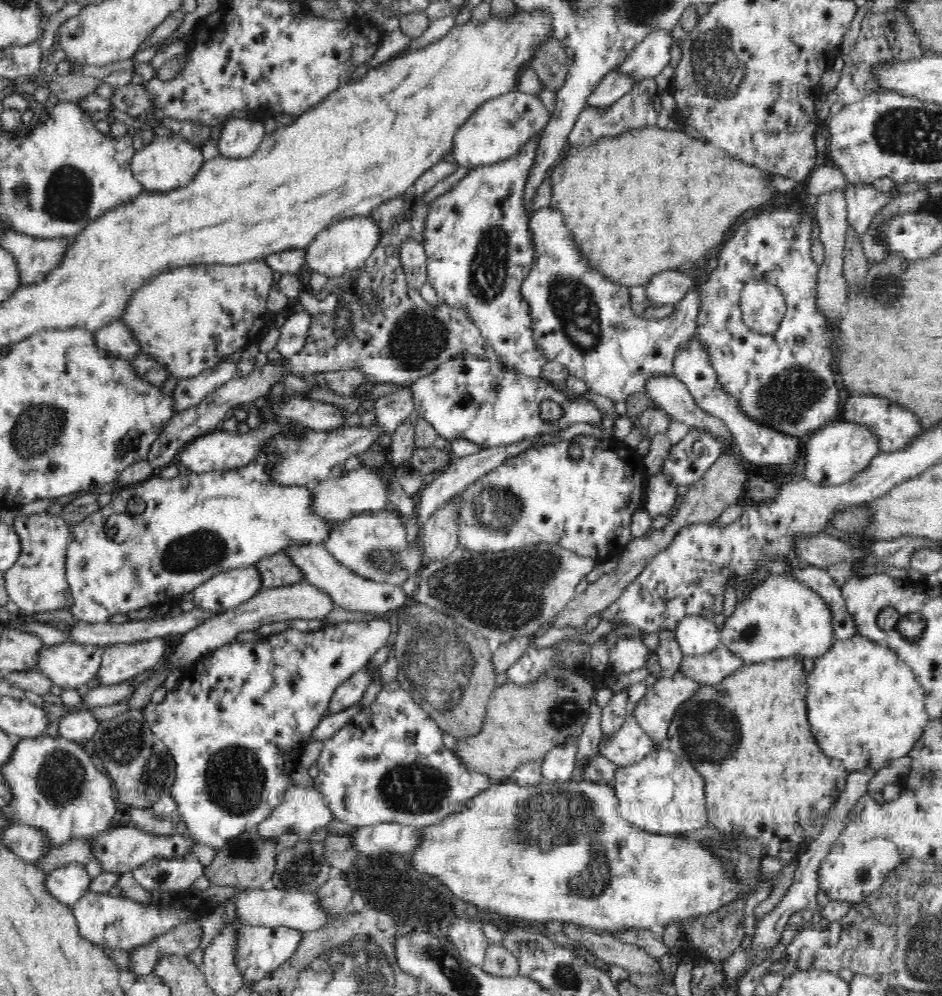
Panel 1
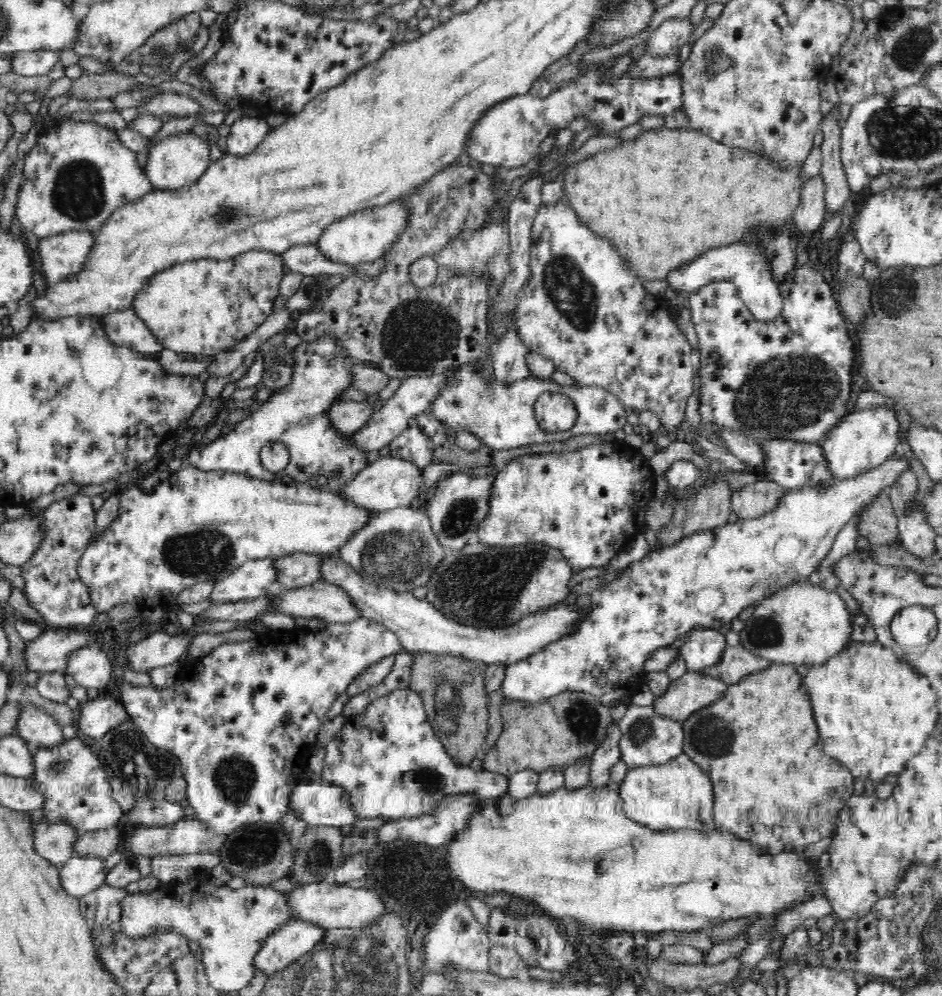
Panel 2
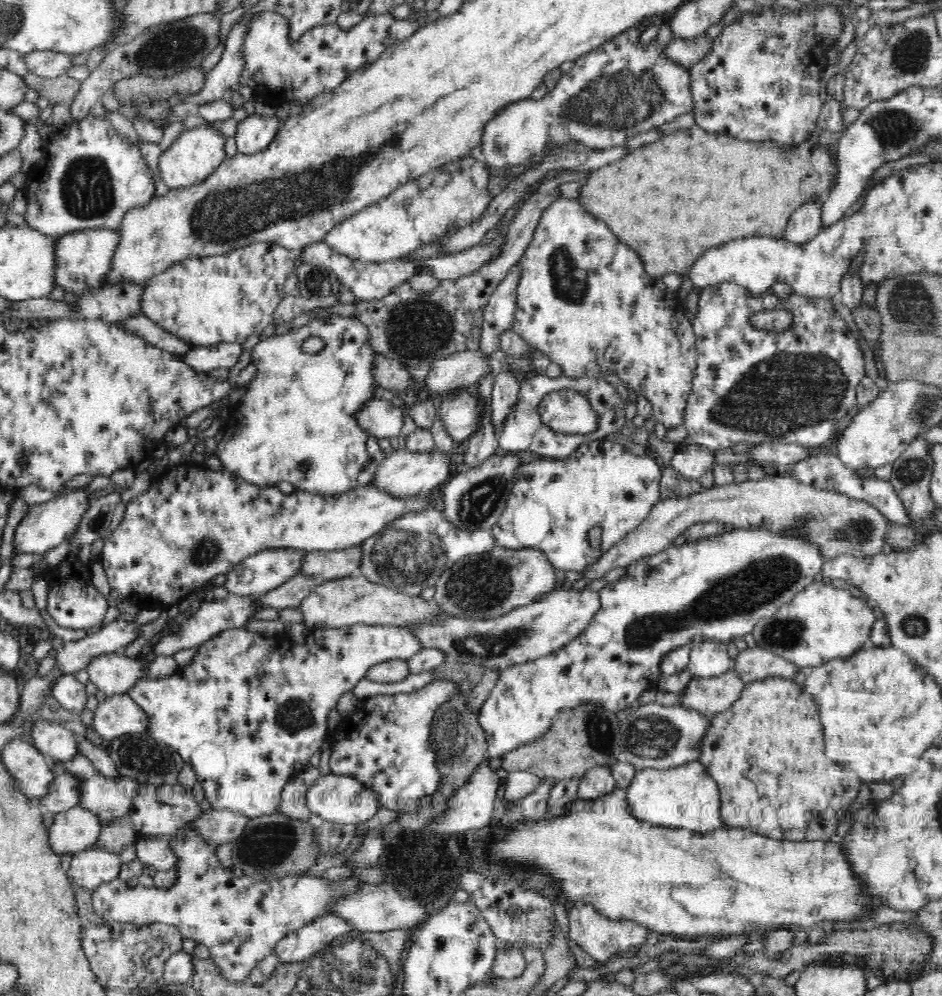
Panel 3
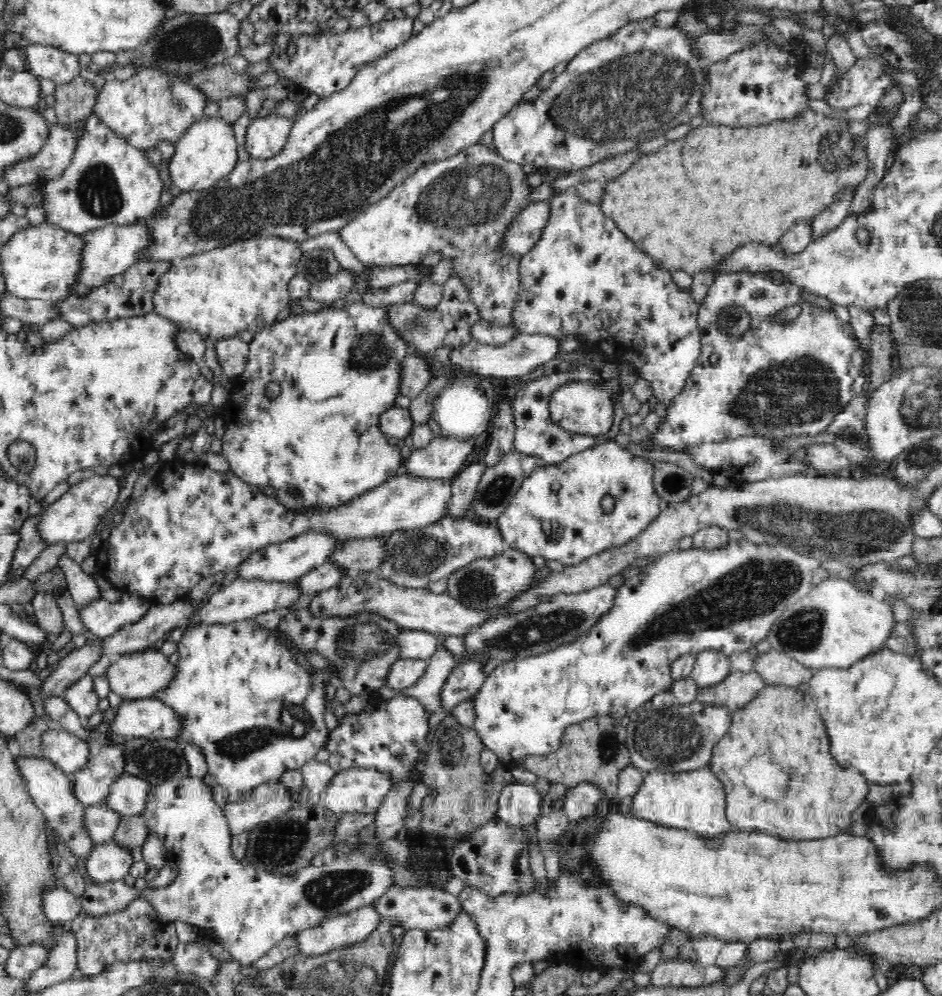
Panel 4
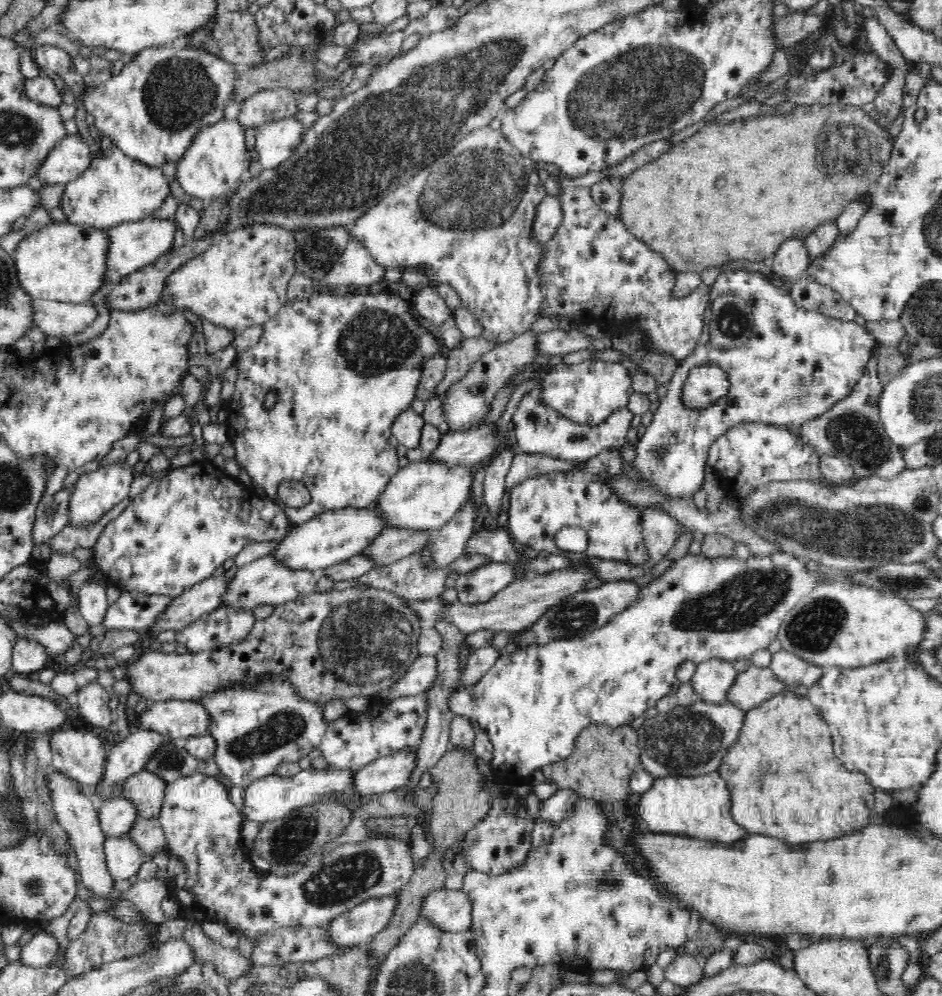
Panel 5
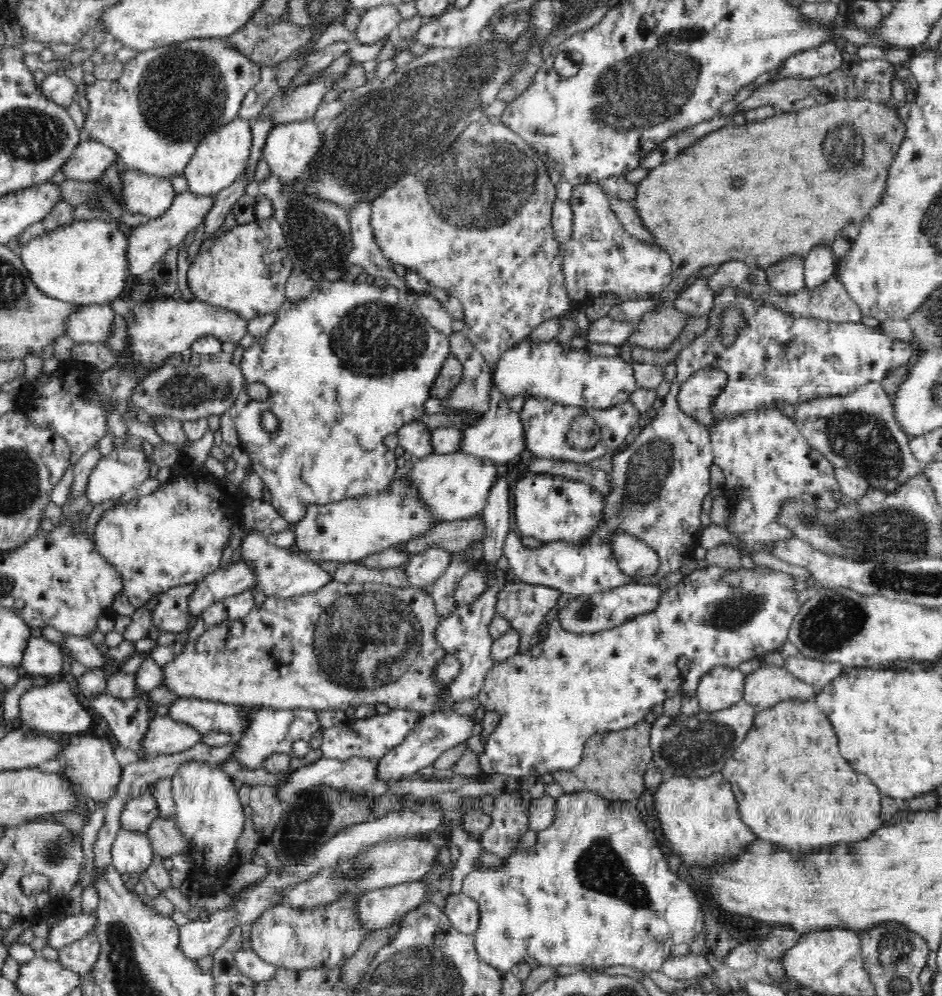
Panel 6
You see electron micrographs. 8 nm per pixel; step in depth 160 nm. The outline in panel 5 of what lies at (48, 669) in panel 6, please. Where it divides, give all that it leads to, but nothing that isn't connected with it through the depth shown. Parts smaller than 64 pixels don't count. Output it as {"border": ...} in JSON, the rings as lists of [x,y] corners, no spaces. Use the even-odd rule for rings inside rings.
{"border":[[[32,637],[19,638],[12,654],[12,668],[16,673],[30,676],[46,668],[50,664],[50,656],[40,641]]]}

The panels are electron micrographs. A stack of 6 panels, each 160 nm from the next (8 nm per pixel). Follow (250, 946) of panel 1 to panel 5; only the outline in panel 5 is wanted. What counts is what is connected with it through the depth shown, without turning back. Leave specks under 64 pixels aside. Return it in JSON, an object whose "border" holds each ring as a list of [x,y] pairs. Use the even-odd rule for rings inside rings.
{"border":[[[399,892],[370,897],[329,922],[332,941],[340,947],[364,946],[390,924],[398,906]]]}

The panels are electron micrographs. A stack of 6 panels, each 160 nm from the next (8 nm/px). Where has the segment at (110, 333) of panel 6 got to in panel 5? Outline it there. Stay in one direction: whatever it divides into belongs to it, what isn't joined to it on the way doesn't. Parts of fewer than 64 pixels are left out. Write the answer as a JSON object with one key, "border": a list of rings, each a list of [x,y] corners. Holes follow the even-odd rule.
{"border":[[[34,299],[34,321],[46,335],[70,338],[84,332],[98,316],[92,303],[72,304],[52,300]]]}

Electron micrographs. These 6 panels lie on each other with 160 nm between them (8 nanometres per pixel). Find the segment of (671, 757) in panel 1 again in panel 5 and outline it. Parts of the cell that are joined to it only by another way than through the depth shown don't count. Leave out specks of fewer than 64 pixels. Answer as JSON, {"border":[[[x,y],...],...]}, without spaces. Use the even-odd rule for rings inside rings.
{"border":[[[718,771],[692,777],[658,777],[652,788],[641,794],[636,808],[642,821],[656,834],[672,834],[728,844],[742,840],[746,830],[733,820],[730,789]]]}

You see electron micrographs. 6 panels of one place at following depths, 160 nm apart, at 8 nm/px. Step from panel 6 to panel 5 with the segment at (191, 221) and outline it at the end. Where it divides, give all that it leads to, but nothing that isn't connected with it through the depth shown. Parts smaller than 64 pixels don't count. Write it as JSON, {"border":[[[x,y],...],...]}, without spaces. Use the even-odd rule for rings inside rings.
{"border":[[[146,218],[131,223],[121,223],[107,230],[111,241],[110,252],[108,252],[109,272],[107,282],[118,285],[120,282],[134,272],[139,272],[142,268],[150,267],[160,256],[168,254],[174,234],[178,230],[178,220],[161,220]]]}

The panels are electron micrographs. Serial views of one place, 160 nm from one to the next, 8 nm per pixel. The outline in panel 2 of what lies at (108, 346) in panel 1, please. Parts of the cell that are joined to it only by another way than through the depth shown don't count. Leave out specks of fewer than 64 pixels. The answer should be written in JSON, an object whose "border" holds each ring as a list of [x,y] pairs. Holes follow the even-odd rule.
{"border":[[[134,307],[110,311],[102,316],[106,333],[118,346],[125,346],[145,353],[158,353],[165,349],[146,323],[136,315]]]}

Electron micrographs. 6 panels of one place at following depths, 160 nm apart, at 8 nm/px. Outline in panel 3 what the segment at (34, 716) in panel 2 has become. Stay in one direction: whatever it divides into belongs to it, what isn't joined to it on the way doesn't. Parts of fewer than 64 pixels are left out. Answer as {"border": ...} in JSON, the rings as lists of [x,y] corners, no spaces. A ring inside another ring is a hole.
{"border":[[[40,720],[33,727],[32,738],[33,746],[53,763],[64,765],[81,754],[76,744],[78,740],[67,725]]]}

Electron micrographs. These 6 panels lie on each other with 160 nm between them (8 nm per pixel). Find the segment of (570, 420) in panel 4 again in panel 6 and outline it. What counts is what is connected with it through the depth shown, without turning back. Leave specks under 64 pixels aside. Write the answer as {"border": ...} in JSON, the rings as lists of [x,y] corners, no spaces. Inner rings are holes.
{"border":[[[524,337],[510,350],[499,354],[498,360],[493,366],[493,371],[491,371],[491,383],[493,388],[507,400],[519,394],[524,398],[536,396],[552,399],[561,405],[602,409],[628,401],[630,394],[638,388],[633,366],[624,361],[620,355],[614,357],[596,356],[596,354],[590,354],[588,348],[574,348],[572,344],[562,344],[562,342],[555,339],[546,342],[538,340],[537,342],[537,340],[531,340],[528,337]]]}

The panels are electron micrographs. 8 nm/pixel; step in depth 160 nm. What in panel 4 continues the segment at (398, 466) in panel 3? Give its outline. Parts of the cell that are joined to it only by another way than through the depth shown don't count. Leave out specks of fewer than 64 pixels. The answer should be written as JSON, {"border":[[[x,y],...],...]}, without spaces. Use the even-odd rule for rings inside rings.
{"border":[[[436,437],[422,449],[414,449],[403,461],[406,472],[425,478],[454,478],[462,468],[468,456],[474,452],[476,440],[454,437]]]}

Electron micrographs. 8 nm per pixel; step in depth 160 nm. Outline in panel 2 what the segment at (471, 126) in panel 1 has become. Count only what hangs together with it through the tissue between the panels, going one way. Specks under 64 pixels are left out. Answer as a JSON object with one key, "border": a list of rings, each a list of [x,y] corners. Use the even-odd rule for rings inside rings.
{"border":[[[609,59],[606,64],[604,64],[604,61],[596,62],[596,64],[592,64],[592,62],[586,64],[586,62],[580,61],[577,66],[580,66],[580,72],[577,72],[570,82],[566,82],[566,84],[553,90],[545,99],[528,93],[522,96],[514,96],[514,98],[504,100],[504,102],[490,108],[472,128],[470,140],[466,144],[466,152],[472,162],[476,165],[483,163],[495,167],[520,168],[538,155],[542,142],[550,134],[568,128],[574,120],[586,120],[587,126],[598,124],[596,136],[603,136],[604,134],[620,134],[624,128],[638,124],[644,116],[652,116],[652,114],[665,116],[672,114],[674,110],[683,108],[682,81],[679,72],[642,79],[642,77],[632,77],[632,73],[628,73],[628,70],[620,76],[612,76],[610,72],[612,72],[614,62]]]}

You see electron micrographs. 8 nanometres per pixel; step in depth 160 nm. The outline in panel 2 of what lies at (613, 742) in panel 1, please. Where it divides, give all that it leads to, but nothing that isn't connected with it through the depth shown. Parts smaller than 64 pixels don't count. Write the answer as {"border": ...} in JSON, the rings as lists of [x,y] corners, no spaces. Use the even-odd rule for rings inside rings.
{"border":[[[653,704],[630,706],[617,724],[622,735],[619,741],[621,761],[626,762],[629,768],[668,764],[685,754],[685,724],[668,716],[661,716]]]}

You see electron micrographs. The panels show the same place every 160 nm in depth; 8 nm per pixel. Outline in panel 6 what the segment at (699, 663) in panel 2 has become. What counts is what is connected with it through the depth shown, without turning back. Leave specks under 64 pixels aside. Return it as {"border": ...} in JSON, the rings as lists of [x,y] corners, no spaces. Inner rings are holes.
{"border":[[[714,667],[701,679],[697,699],[706,714],[726,711],[745,696],[745,676],[738,667]]]}

